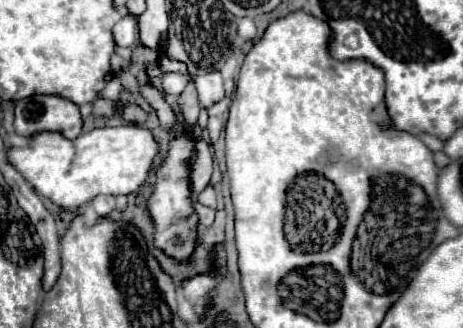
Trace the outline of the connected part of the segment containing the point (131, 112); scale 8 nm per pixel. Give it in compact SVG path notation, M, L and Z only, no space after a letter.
M134 103L132 105L124 105L120 109L120 115L122 115L124 121L128 121L132 125L142 125L148 119L148 113L140 105L134 105Z

